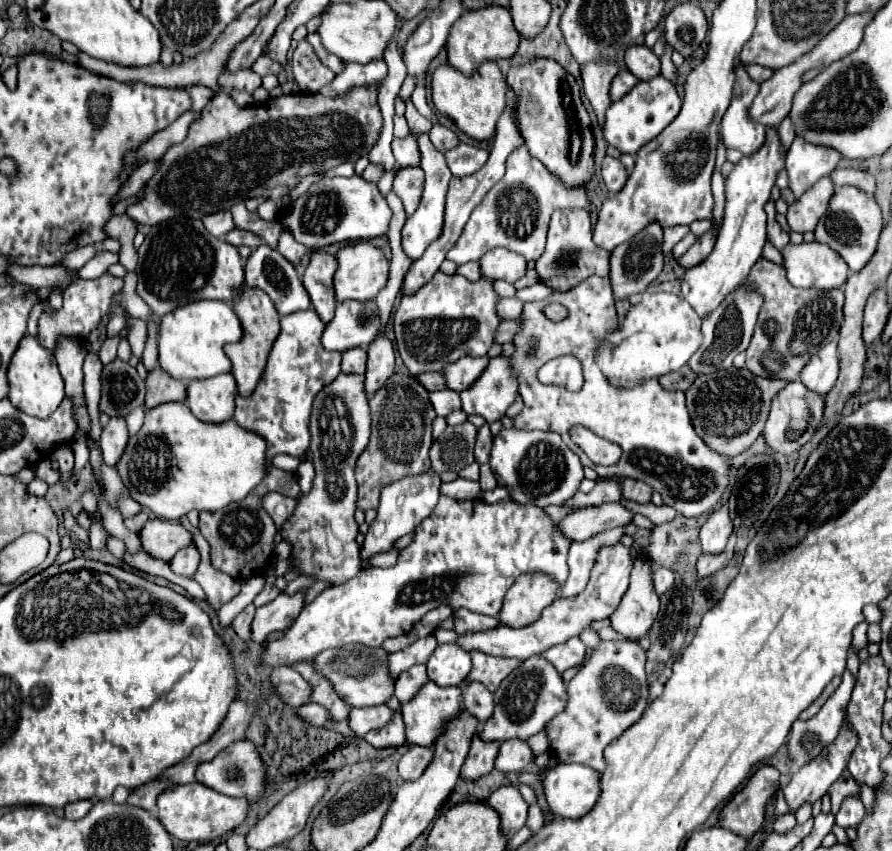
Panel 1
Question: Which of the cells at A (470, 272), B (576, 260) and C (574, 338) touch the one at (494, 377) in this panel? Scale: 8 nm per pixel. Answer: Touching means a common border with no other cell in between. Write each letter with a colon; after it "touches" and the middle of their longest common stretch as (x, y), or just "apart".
A: apart
B: apart
C: touches (512, 376)

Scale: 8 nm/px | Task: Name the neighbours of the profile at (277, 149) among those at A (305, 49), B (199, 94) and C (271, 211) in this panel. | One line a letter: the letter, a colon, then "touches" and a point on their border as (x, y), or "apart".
A: touches (308, 92)
B: touches (207, 103)
C: touches (272, 199)

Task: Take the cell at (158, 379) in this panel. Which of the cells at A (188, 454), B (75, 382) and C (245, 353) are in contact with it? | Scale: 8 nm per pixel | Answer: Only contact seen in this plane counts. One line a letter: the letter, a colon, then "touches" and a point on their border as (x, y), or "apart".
A: touches (163, 403)
B: apart
C: apart

